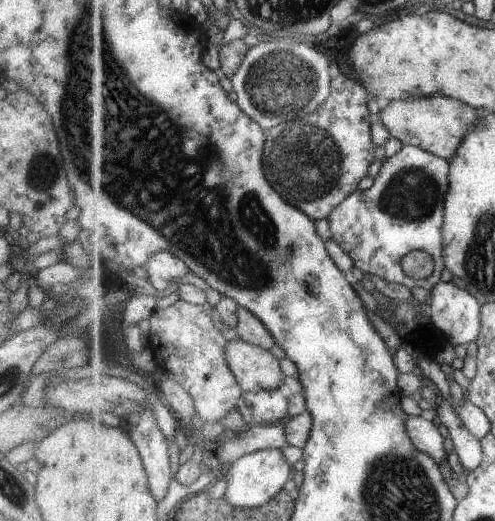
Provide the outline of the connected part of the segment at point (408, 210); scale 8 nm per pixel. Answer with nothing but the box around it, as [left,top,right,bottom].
[329,145,451,291]

